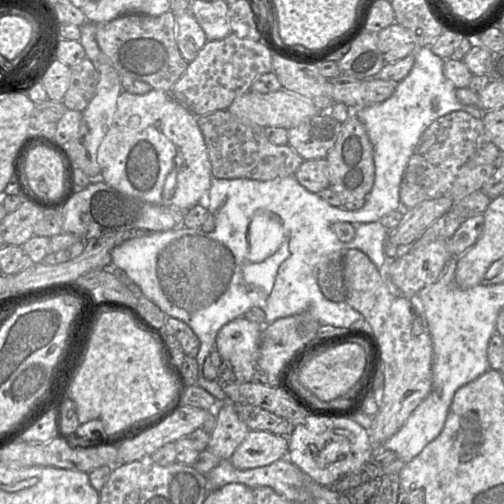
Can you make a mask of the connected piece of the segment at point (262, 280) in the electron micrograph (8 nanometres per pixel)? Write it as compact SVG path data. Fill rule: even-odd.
M285 239L283 246L269 258L259 263L247 263L243 268L243 278L247 285L271 292L280 265L291 252L290 240Z

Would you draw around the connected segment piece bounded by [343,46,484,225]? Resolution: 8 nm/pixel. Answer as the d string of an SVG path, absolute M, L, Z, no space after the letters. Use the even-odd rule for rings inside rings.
M429 46L417 47L410 73L396 85L390 98L353 110L353 114L365 125L373 145L375 180L362 208L356 211L343 209L358 217L353 219L352 224L376 222L385 214L402 207L399 192L407 163L421 135L437 118L458 110L478 119L483 118L484 111L478 106L459 102L456 97L457 88L444 75L444 62L445 60L434 54Z

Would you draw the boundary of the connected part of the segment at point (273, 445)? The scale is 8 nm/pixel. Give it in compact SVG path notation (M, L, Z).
M250 431L230 458L233 467L240 471L272 464L286 457L288 438L265 431Z

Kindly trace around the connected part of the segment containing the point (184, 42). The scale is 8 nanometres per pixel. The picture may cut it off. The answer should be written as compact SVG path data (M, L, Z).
M190 12L176 15L176 41L180 53L188 62L192 62L208 42L206 34Z

